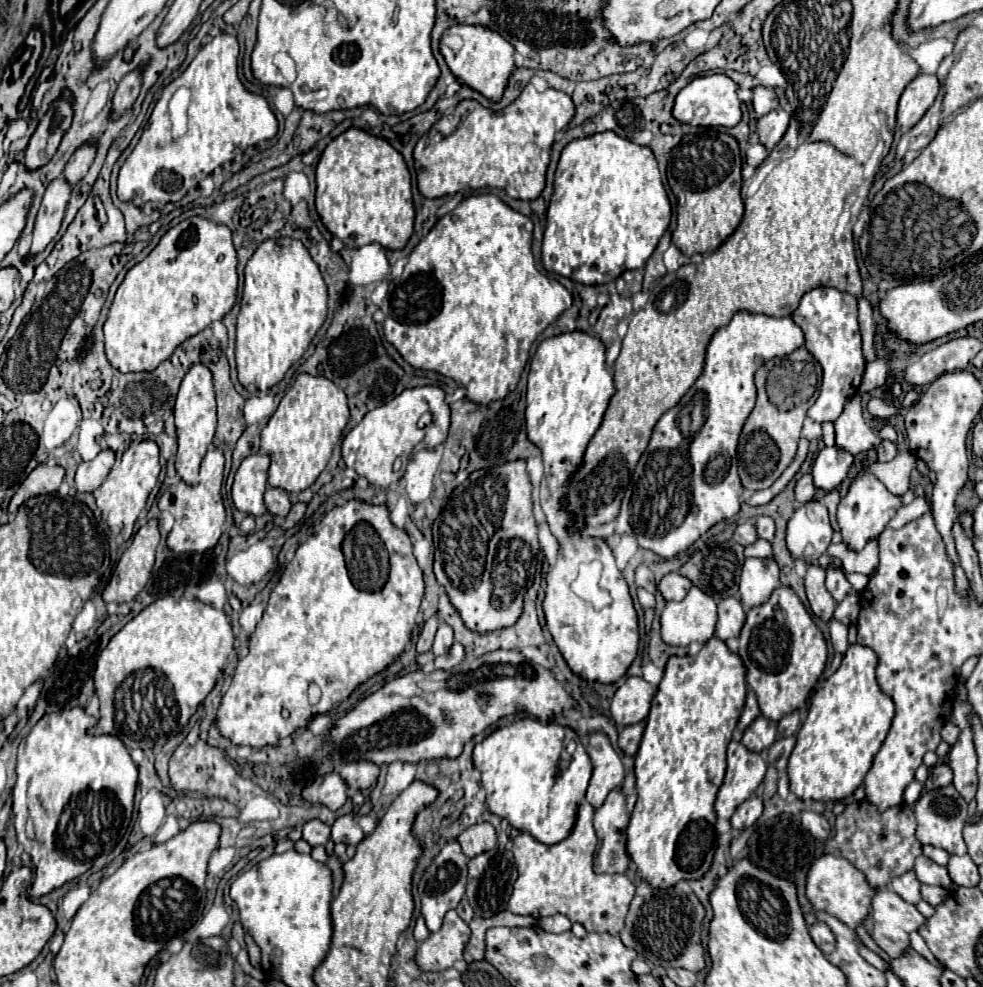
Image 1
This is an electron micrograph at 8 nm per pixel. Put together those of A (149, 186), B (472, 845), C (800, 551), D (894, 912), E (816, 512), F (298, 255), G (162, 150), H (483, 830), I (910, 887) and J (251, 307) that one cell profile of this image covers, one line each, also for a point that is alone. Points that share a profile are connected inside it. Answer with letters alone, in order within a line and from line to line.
A G
B H
C E
D
F J
I

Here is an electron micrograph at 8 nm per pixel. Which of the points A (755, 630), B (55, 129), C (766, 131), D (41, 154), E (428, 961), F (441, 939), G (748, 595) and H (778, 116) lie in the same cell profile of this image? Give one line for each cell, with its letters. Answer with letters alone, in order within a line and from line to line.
A
B D
C H
E F
G

